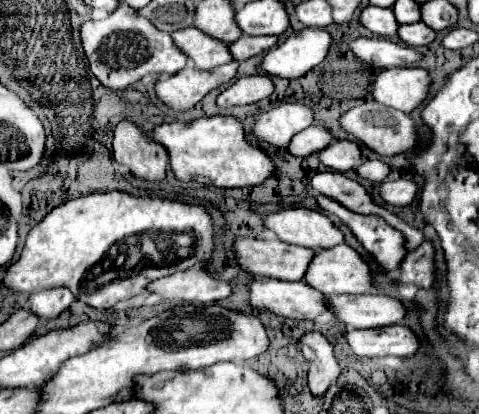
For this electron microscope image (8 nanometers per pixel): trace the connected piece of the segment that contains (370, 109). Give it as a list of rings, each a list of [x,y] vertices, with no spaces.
[[[373,100],[363,102],[361,106],[355,106],[355,108],[347,110],[339,118],[339,124],[347,134],[353,134],[359,144],[367,146],[369,150],[373,150],[381,156],[395,156],[395,154],[401,154],[401,152],[409,152],[419,142],[415,122],[407,114],[403,114],[395,108],[387,108],[383,104],[377,104]]]

